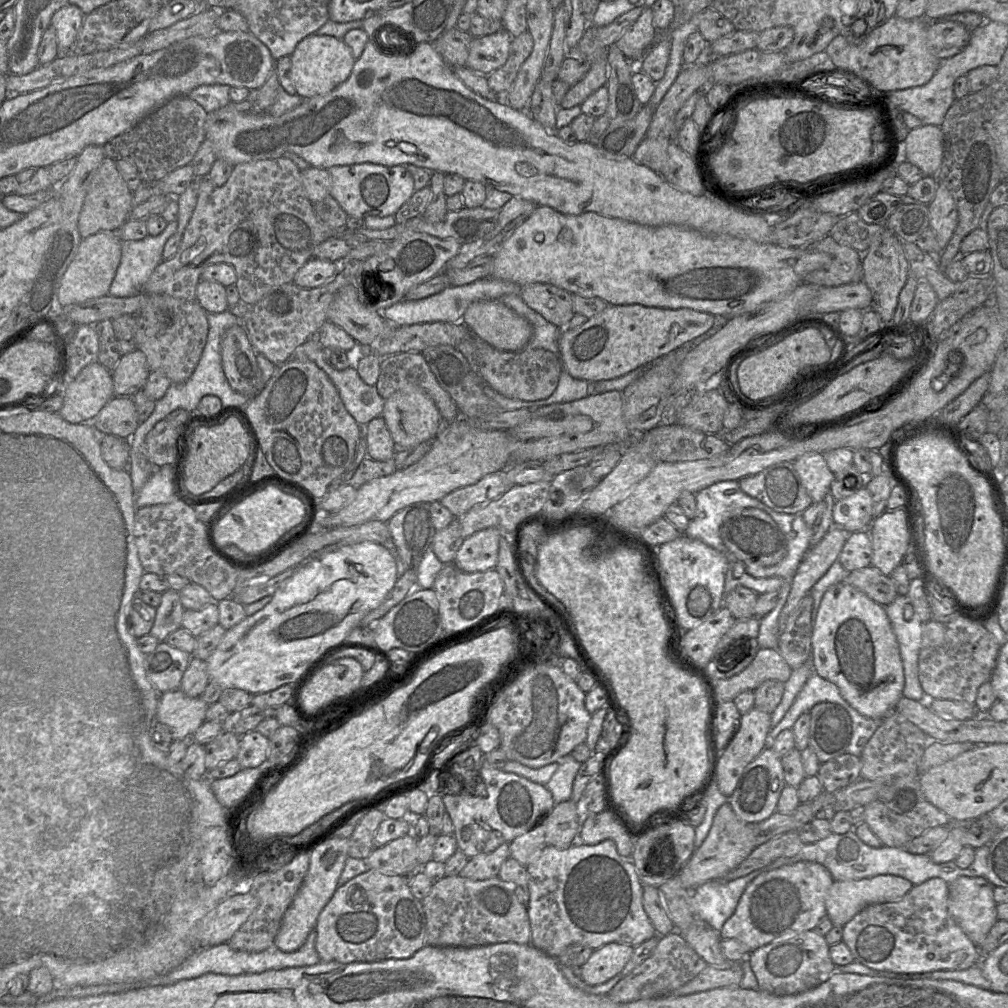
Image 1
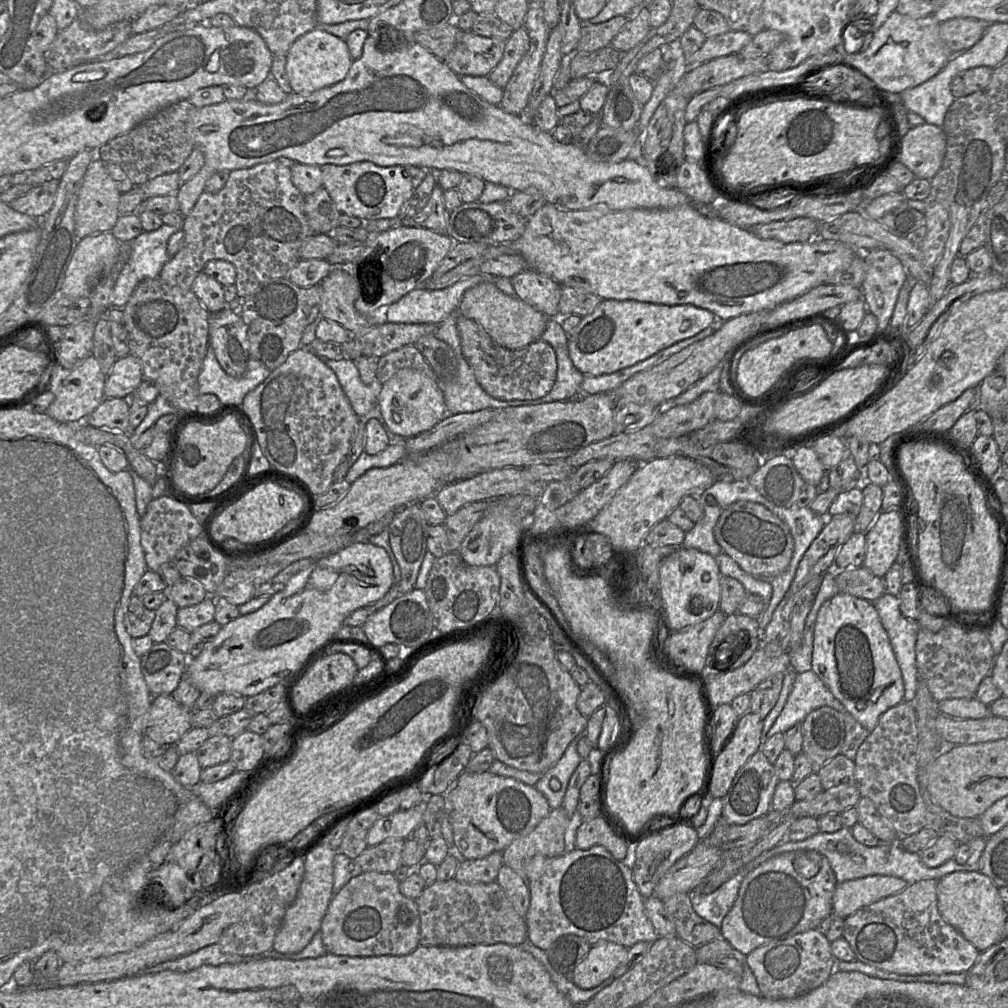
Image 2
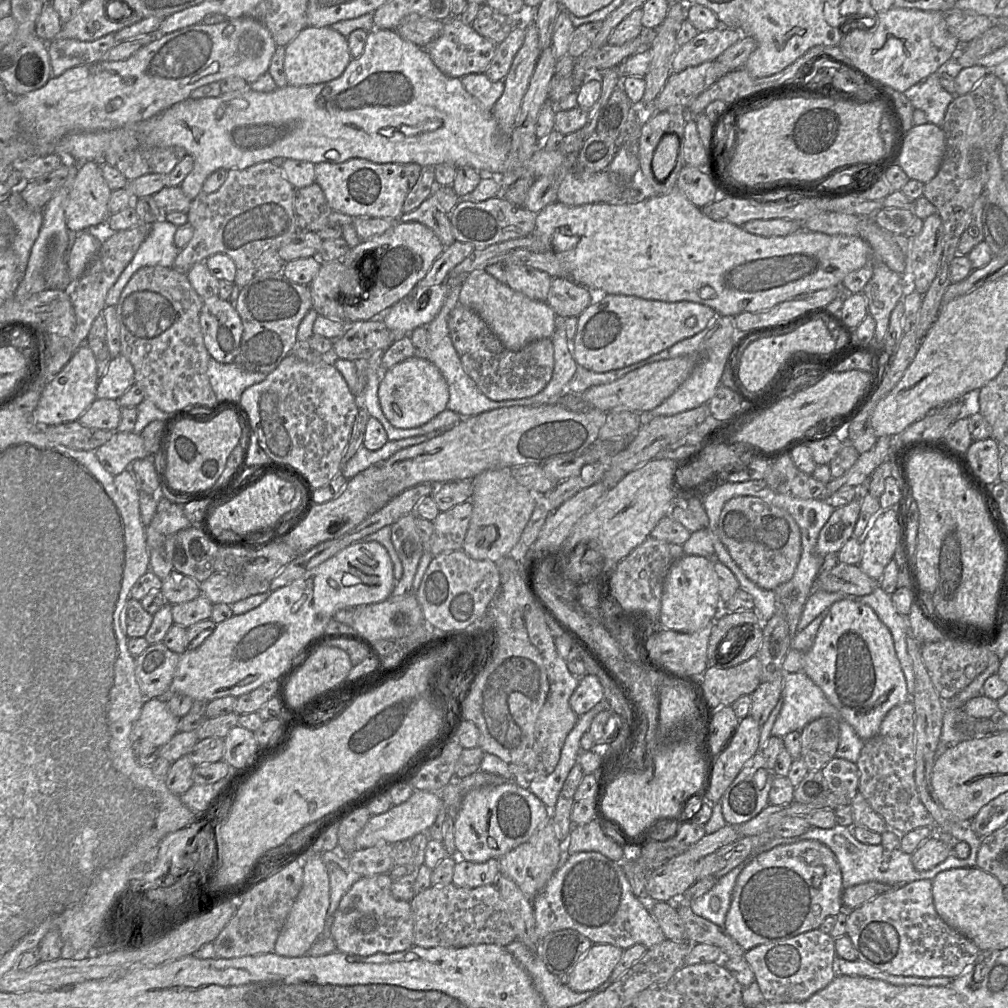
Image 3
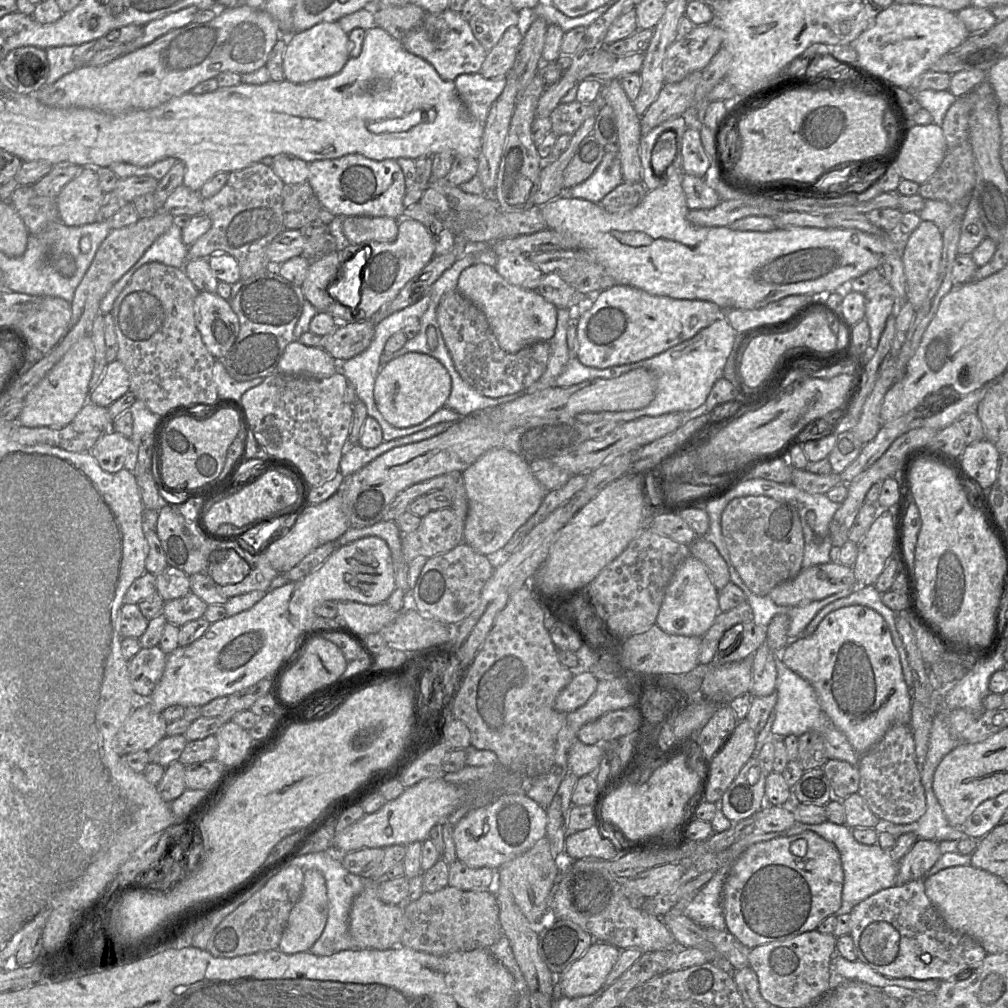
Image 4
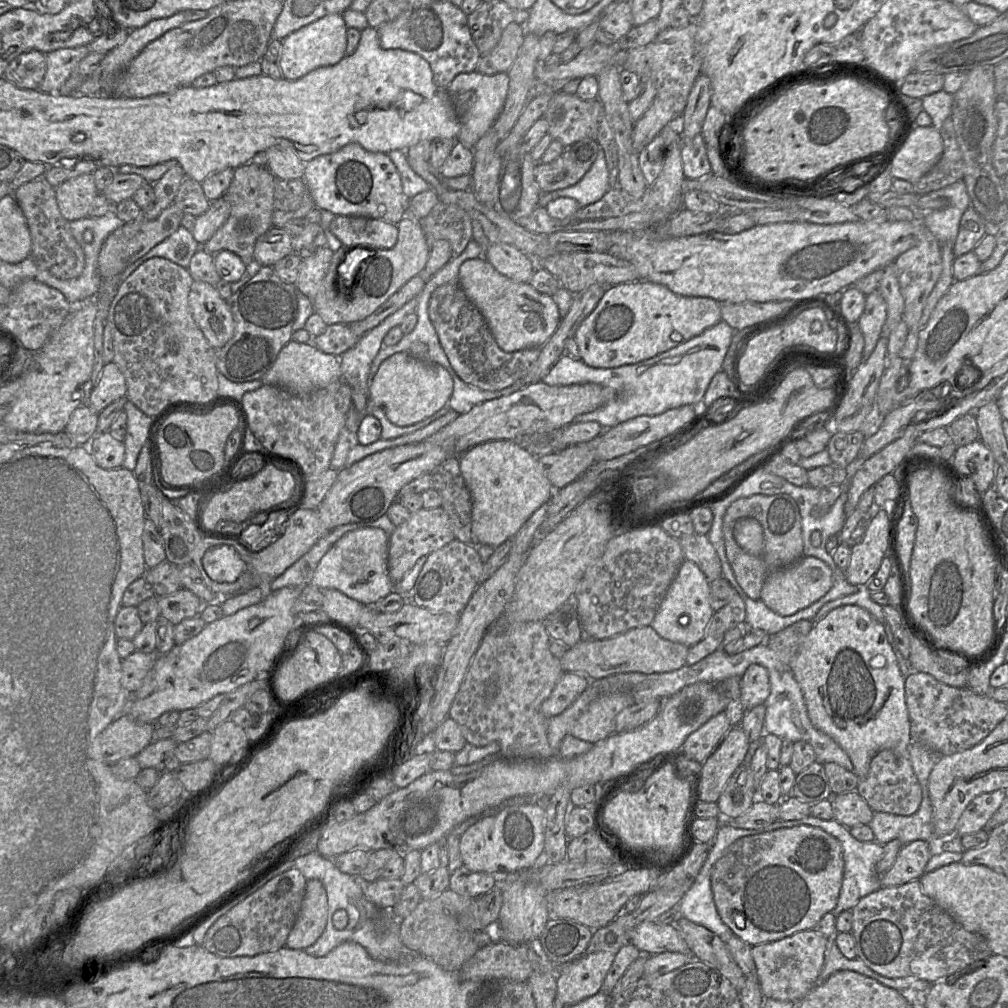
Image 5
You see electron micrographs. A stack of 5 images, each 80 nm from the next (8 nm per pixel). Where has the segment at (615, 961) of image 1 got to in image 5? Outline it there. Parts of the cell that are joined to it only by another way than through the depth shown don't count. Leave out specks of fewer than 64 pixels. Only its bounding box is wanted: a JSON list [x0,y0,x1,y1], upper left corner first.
[556,951,615,1005]

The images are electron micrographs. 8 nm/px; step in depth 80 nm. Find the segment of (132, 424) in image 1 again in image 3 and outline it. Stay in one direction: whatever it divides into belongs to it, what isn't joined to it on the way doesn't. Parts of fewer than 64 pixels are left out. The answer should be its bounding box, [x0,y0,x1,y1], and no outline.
[77,399,121,431]

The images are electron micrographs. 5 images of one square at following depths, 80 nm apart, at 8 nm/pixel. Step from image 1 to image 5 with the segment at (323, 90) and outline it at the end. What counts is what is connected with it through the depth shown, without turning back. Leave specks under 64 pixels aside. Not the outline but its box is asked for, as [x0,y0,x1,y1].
[280,14,347,80]

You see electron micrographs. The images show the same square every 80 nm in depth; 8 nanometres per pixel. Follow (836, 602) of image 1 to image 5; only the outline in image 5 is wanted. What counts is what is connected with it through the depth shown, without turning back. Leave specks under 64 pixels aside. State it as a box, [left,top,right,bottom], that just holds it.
[790,605,912,777]

